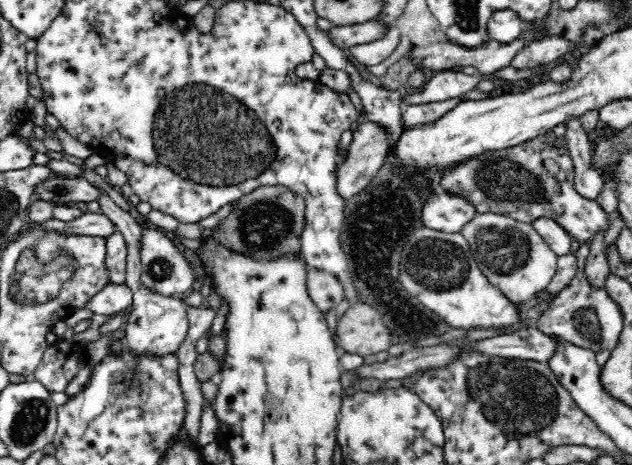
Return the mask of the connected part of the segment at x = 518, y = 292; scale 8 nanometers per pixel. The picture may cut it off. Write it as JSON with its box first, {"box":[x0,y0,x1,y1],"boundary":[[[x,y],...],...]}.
{"box":[459,214,558,305],"boundary":[[[477,214],[459,231],[468,242],[477,267],[488,281],[515,305],[536,297],[554,278],[558,256],[549,248],[533,224],[500,214]]]}

